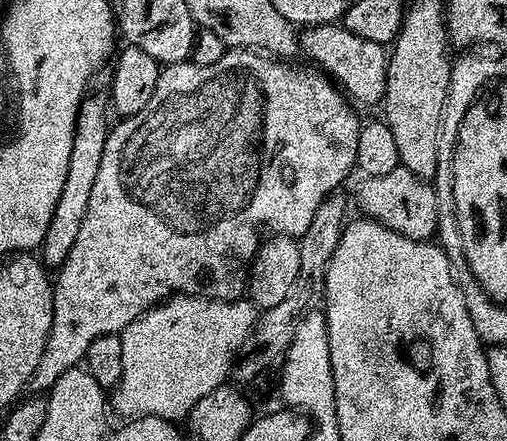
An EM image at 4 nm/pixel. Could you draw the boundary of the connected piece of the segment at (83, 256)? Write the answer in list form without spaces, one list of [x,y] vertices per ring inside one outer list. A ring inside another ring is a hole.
[[[227,50],[223,56],[213,62],[213,66],[201,66],[200,64],[192,64],[184,62],[181,64],[166,65],[160,71],[157,78],[157,86],[153,90],[153,98],[149,98],[145,110],[141,110],[132,116],[122,117],[118,121],[119,125],[112,127],[107,134],[104,152],[101,154],[101,166],[98,167],[97,178],[94,179],[93,190],[90,191],[88,209],[85,210],[84,220],[81,222],[80,229],[77,233],[76,241],[73,242],[72,249],[69,250],[68,257],[65,258],[62,265],[57,269],[57,275],[53,280],[55,293],[53,294],[53,326],[49,330],[49,338],[45,342],[45,350],[41,354],[41,362],[37,366],[37,370],[33,374],[30,387],[35,390],[43,390],[39,388],[54,389],[55,380],[65,374],[65,370],[76,367],[86,357],[89,350],[89,342],[93,342],[93,338],[101,338],[105,334],[122,334],[134,320],[145,315],[150,308],[163,303],[164,300],[170,300],[172,296],[178,294],[181,296],[203,296],[206,300],[237,300],[244,295],[245,285],[249,279],[249,269],[252,260],[255,258],[255,252],[259,249],[261,241],[265,234],[272,236],[294,236],[298,237],[305,234],[305,229],[309,227],[309,222],[313,222],[313,214],[317,210],[317,206],[321,206],[321,202],[325,202],[325,198],[330,196],[332,192],[342,189],[344,186],[343,179],[355,168],[355,159],[357,158],[357,134],[361,127],[361,120],[355,117],[356,109],[349,103],[348,97],[322,71],[316,70],[314,67],[298,68],[295,62],[284,62],[282,59],[274,59],[269,55],[260,54],[254,50]]]

